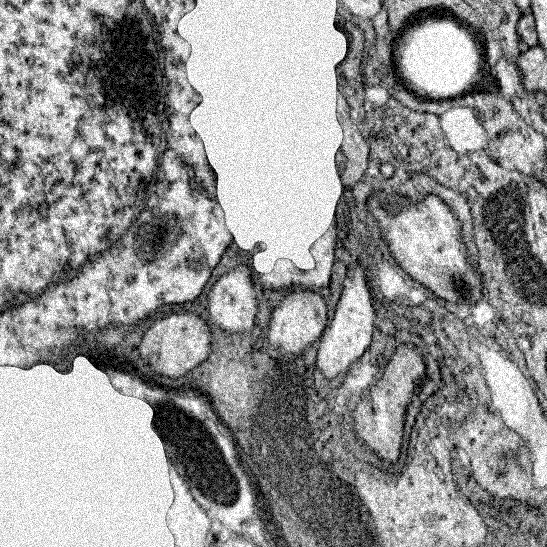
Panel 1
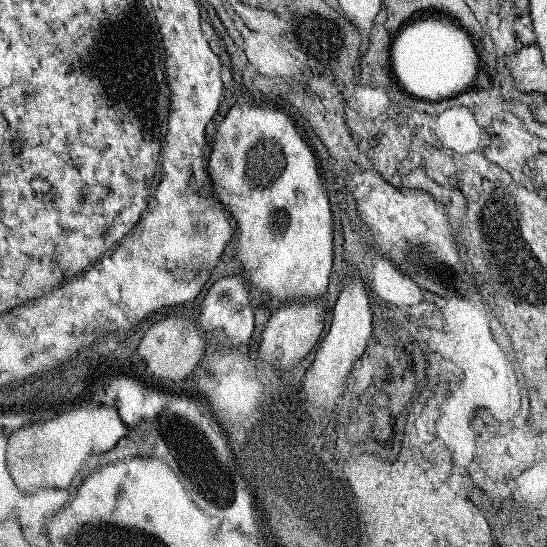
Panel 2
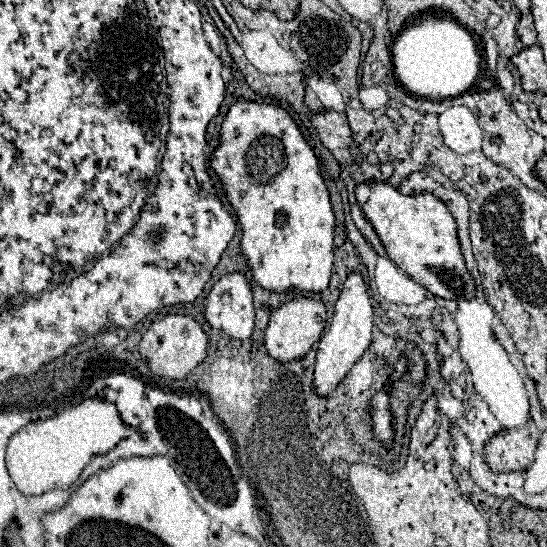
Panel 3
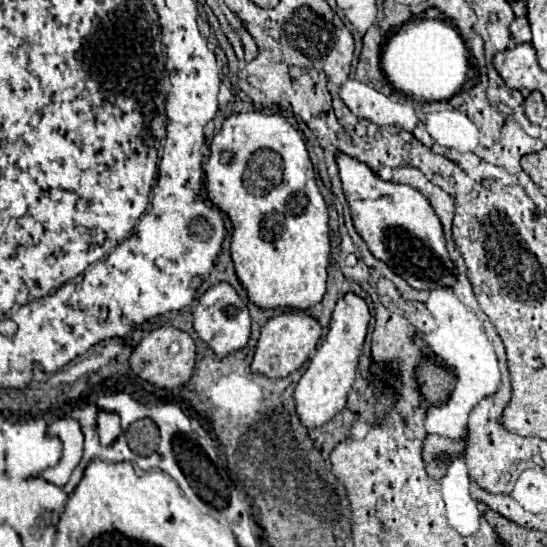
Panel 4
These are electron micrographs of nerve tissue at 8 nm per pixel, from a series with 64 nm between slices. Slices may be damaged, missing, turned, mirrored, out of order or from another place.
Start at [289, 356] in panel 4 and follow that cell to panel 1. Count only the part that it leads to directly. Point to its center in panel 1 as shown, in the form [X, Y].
[300, 320]

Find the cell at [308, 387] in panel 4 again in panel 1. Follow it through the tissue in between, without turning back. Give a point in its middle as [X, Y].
[351, 334]

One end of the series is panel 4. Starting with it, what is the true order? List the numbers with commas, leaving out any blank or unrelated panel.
4, 2, 3, 1

